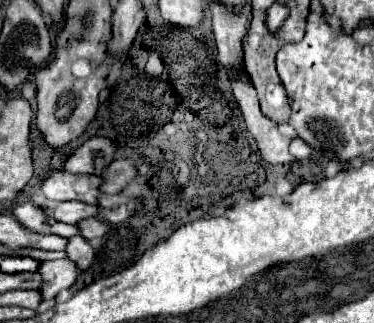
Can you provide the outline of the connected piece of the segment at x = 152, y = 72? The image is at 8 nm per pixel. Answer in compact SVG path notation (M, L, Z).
M155 50L155 56L149 57L149 61L146 64L146 68L144 68L144 72L146 72L148 76L158 76L158 74L162 74L162 70L164 70L162 57L160 56L160 52L156 52Z

